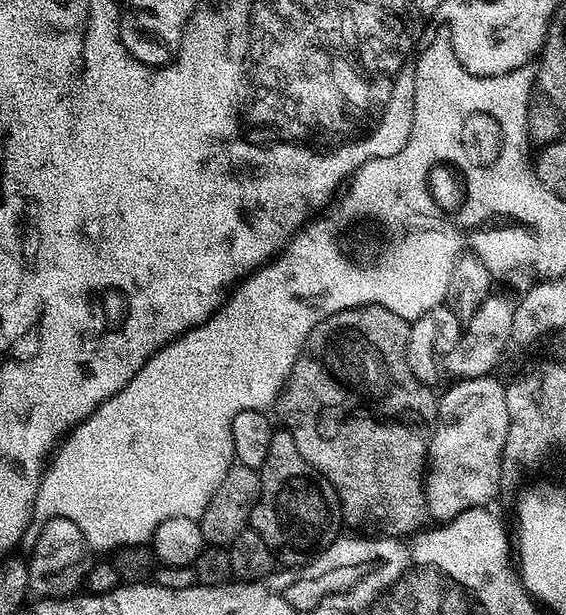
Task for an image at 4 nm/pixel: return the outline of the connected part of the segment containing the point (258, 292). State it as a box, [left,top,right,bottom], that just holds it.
[24,29,537,552]

